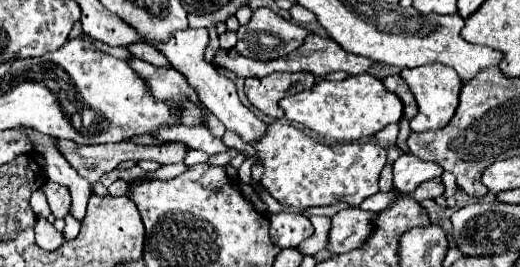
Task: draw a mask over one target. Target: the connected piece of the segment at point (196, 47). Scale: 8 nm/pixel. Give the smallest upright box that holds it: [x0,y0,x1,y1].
[157,29,267,143]

